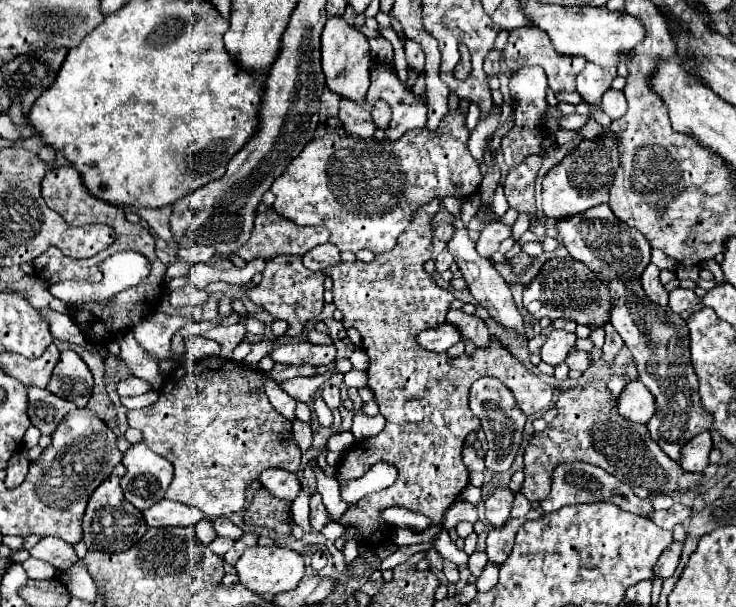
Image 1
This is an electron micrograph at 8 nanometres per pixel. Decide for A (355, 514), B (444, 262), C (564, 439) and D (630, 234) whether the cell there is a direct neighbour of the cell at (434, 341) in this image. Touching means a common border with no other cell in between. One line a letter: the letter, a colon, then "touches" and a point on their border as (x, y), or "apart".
A: touches (422, 346)
B: apart
C: apart
D: apart

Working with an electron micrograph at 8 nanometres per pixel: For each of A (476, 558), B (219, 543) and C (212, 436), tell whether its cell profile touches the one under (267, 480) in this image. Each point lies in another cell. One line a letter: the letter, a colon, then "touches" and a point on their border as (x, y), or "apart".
A: apart
B: apart
C: touches (277, 467)

